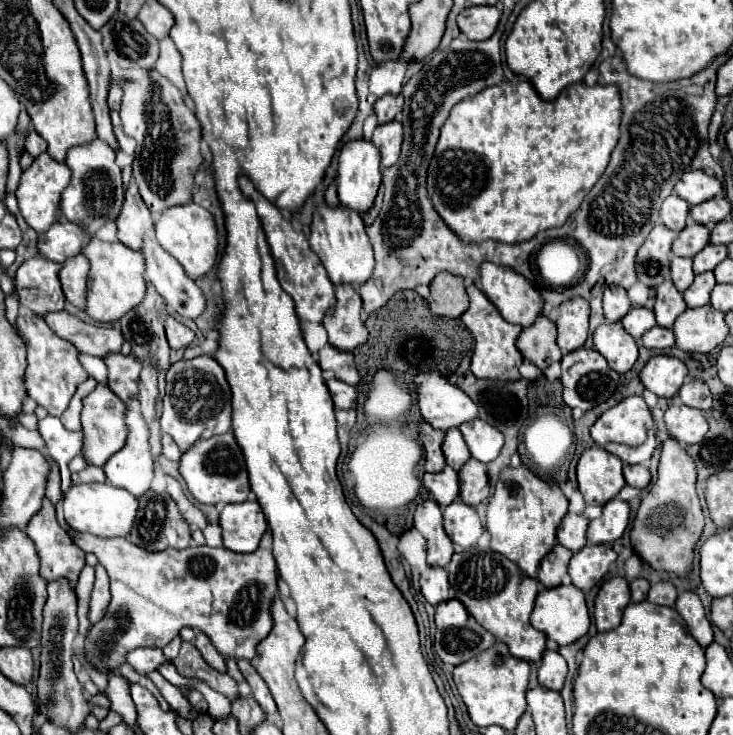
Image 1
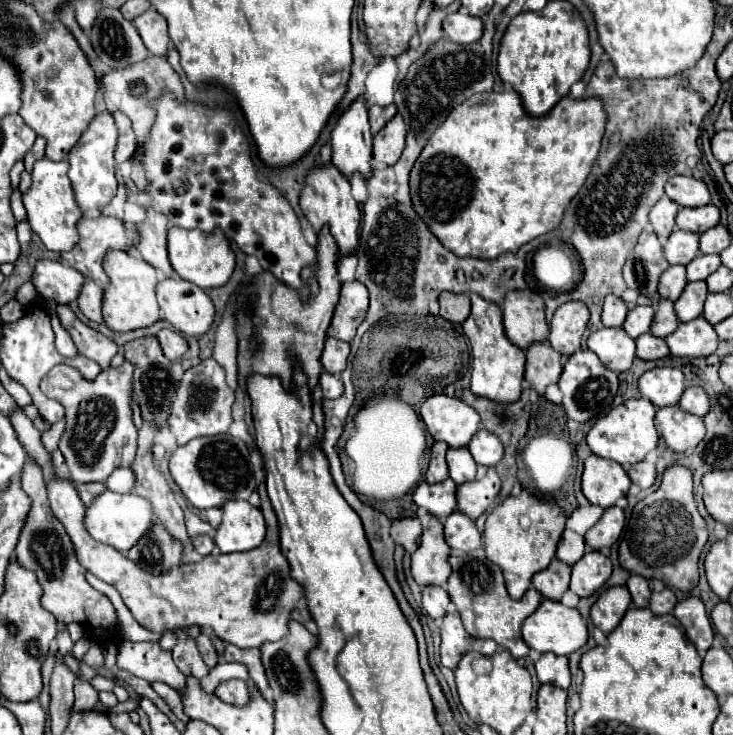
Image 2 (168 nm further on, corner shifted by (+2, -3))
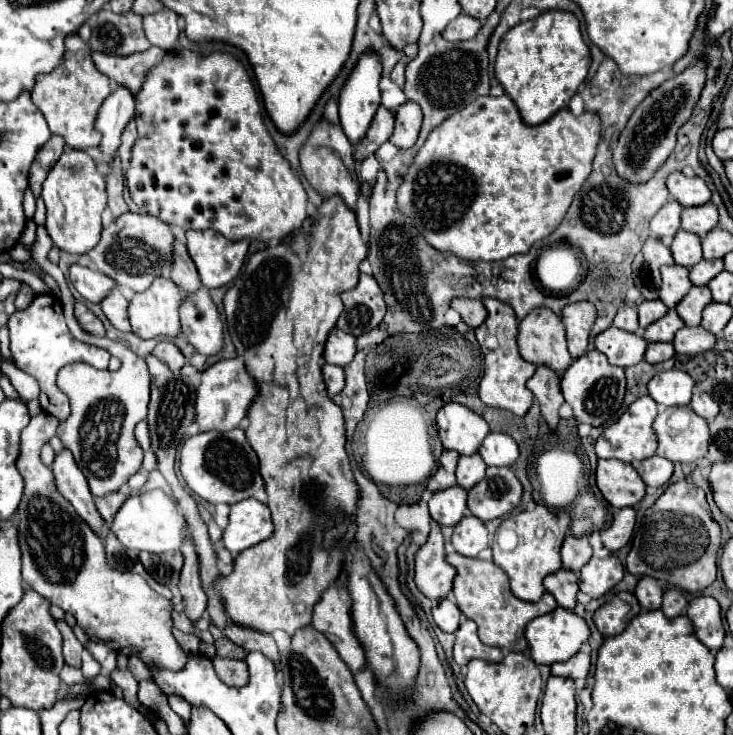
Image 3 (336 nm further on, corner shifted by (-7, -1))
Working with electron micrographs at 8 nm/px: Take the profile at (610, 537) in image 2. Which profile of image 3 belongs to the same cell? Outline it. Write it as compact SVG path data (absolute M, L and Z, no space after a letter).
M623 507L617 515L613 515L611 523L599 531L603 545L611 553L625 547L633 535L633 527L635 527L635 509Z

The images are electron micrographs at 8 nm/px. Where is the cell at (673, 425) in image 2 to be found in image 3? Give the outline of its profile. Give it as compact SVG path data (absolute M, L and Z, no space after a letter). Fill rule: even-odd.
M689 407L661 409L653 423L653 429L659 437L657 455L673 463L693 463L707 455L707 449L711 443L707 421L697 413L693 413ZM669 419L679 421L683 427L671 427Z

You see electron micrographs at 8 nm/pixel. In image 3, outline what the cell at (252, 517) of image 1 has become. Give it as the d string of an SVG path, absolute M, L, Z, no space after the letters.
M245 499L237 505L231 505L229 525L223 531L223 541L233 557L237 557L243 549L269 539L271 533L273 521L265 503L259 503L257 499Z

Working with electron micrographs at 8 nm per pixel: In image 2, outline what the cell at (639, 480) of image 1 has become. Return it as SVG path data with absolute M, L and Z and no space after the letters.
M640 461L640 463L636 463L636 465L632 465L632 467L628 469L628 475L630 475L632 483L640 485L642 489L648 489L648 487L652 487L654 481L656 481L656 467L654 467L654 463Z

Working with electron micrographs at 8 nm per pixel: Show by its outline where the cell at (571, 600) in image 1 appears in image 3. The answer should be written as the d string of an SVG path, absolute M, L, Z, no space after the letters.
M557 607L551 613L545 613L537 619L533 619L525 629L525 637L531 647L531 657L537 665L551 665L557 661L571 659L575 653L581 651L581 647L587 643L589 635L591 635L591 631L589 631L587 621L583 617L579 617L575 611L563 609L563 607Z

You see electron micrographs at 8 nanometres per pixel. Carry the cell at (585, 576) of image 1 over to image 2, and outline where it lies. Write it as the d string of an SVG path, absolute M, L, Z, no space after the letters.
M588 551L574 567L570 589L578 597L590 597L598 591L612 575L612 563L598 551Z

